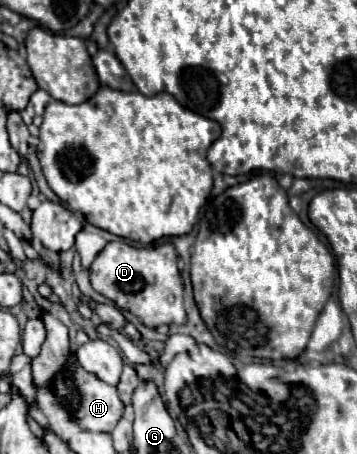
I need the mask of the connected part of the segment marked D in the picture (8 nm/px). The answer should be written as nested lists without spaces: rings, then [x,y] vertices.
[[[126,240],[108,242],[90,266],[90,284],[118,308],[140,318],[148,328],[162,324],[184,324],[186,312],[182,306],[182,280],[176,262],[178,254],[172,242],[140,248],[126,244]]]

